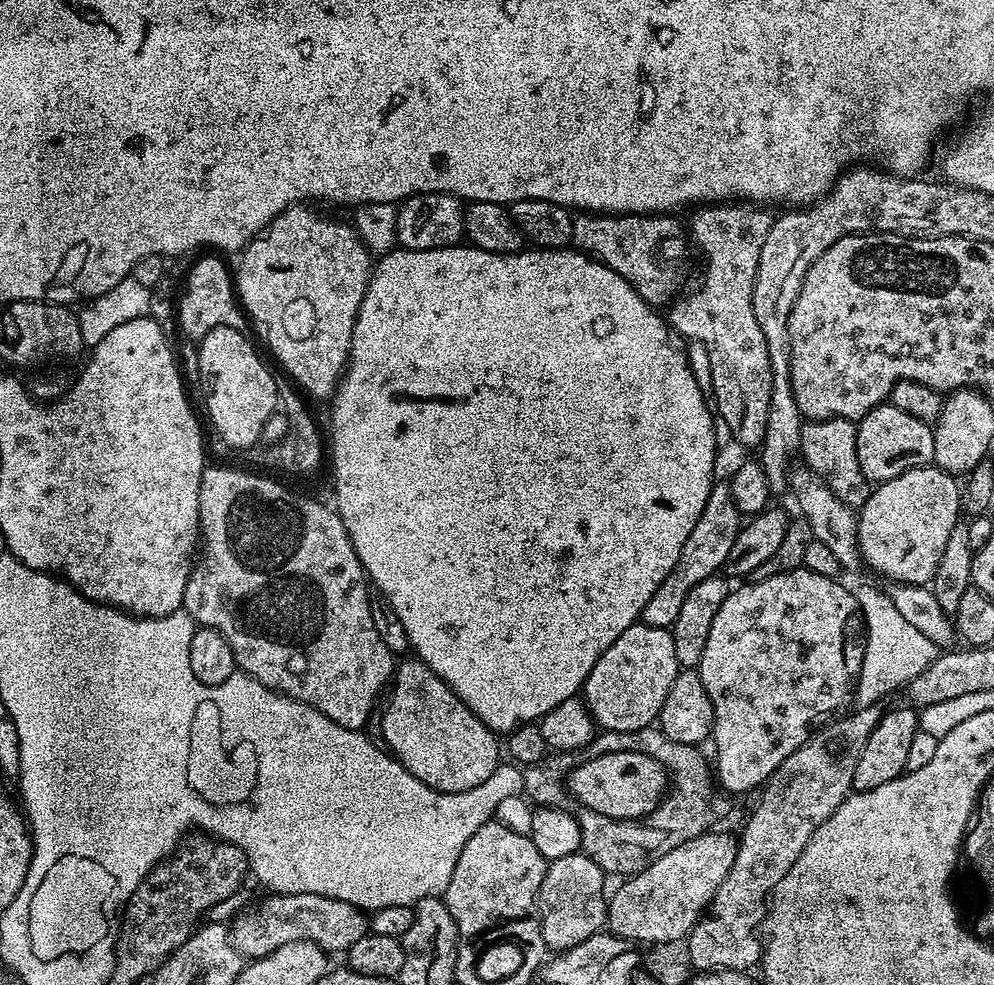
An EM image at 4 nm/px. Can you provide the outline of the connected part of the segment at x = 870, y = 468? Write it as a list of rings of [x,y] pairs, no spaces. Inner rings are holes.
[[[890,402],[871,408],[856,424],[856,445],[858,446],[858,466],[862,466],[862,474],[870,482],[898,478],[898,474],[933,463],[932,428],[918,422],[918,418],[905,414],[903,410],[898,410],[898,406]]]

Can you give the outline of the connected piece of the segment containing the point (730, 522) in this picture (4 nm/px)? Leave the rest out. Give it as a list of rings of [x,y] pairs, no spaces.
[[[715,483],[698,522],[686,538],[682,554],[679,555],[674,570],[664,579],[662,586],[654,592],[650,602],[646,602],[640,620],[650,626],[671,629],[673,622],[678,618],[678,613],[682,611],[682,602],[686,602],[686,594],[690,594],[690,590],[698,586],[698,582],[710,578],[723,569],[741,526],[742,517],[734,506],[727,483]]]

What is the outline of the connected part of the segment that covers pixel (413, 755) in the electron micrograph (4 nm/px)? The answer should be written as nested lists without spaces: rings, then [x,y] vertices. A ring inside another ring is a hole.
[[[418,658],[399,661],[394,672],[394,685],[392,701],[384,712],[384,721],[380,728],[384,731],[383,743],[387,751],[396,757],[398,763],[414,778],[418,778],[423,784],[429,784],[437,792],[469,792],[474,790],[502,763],[502,744],[498,741],[497,733],[479,720],[452,692],[452,688],[445,680],[438,678],[430,666],[426,666]]]

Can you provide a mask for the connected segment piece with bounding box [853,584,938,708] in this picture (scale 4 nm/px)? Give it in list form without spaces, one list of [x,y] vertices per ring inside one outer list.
[[[862,584],[856,586],[853,592],[866,629],[863,662],[853,701],[857,707],[865,708],[879,703],[892,690],[905,687],[936,660],[938,647],[900,615],[883,589]]]

